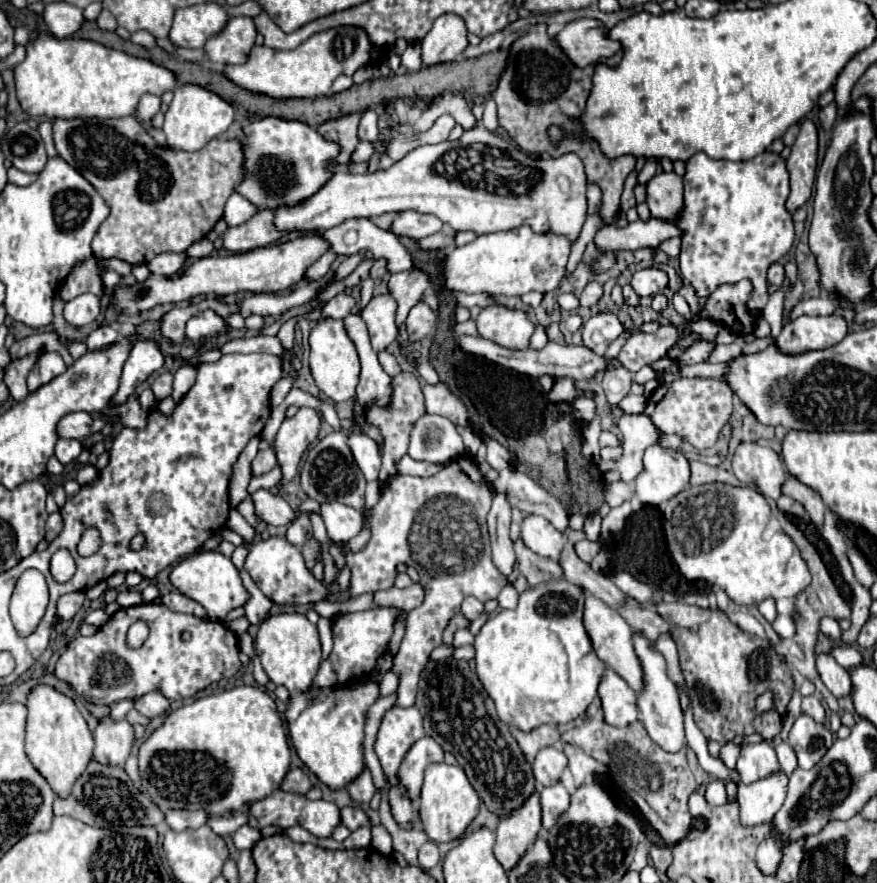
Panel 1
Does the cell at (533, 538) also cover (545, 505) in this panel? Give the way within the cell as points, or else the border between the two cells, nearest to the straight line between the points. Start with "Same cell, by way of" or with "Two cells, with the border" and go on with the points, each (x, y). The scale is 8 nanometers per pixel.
Two cells, with the border (524, 515), (539, 515), (539, 517), (550, 521), (555, 529), (566, 531)

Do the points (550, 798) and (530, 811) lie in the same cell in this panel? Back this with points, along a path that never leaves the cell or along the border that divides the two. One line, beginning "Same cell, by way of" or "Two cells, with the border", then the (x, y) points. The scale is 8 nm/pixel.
Two cells, with the border (538, 789), (542, 812), (542, 827), (544, 833)

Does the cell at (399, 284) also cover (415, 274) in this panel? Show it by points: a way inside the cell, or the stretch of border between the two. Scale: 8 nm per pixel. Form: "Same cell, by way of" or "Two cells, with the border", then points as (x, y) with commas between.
Same cell, by way of (407, 282)

